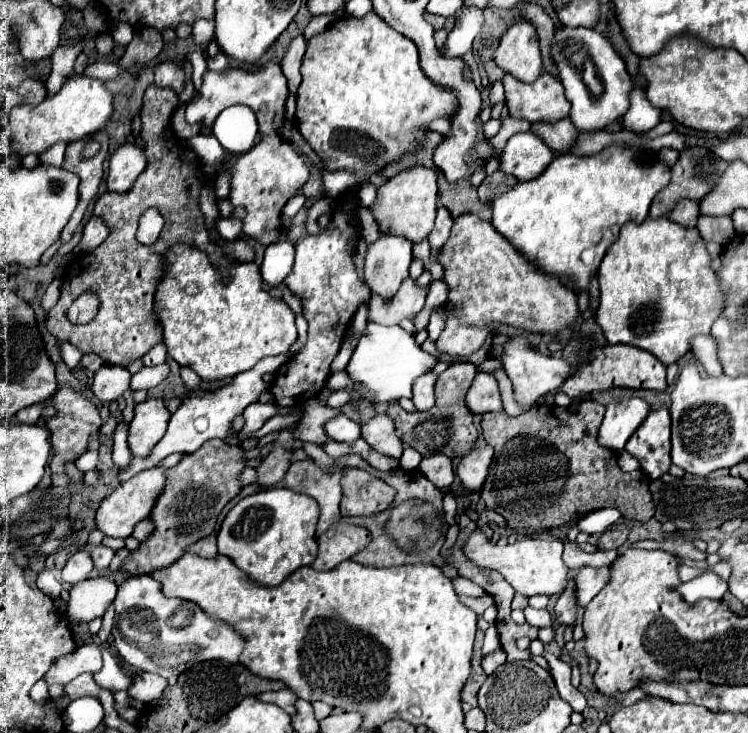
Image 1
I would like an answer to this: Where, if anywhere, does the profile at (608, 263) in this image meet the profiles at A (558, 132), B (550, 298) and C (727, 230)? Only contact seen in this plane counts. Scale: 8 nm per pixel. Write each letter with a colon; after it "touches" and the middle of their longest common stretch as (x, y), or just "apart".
A: apart
B: apart
C: touches (700, 234)

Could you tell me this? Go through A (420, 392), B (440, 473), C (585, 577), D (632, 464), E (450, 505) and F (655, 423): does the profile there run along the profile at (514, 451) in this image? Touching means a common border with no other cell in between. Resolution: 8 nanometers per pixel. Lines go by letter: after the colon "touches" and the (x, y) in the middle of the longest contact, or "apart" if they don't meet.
A: apart
B: apart
C: apart
D: touches (621, 468)
E: apart
F: touches (646, 474)

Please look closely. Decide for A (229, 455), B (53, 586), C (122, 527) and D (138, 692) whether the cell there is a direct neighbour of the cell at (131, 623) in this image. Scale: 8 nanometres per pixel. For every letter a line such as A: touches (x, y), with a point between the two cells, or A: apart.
A: touches (139, 574)
B: apart
C: apart
D: touches (154, 673)

